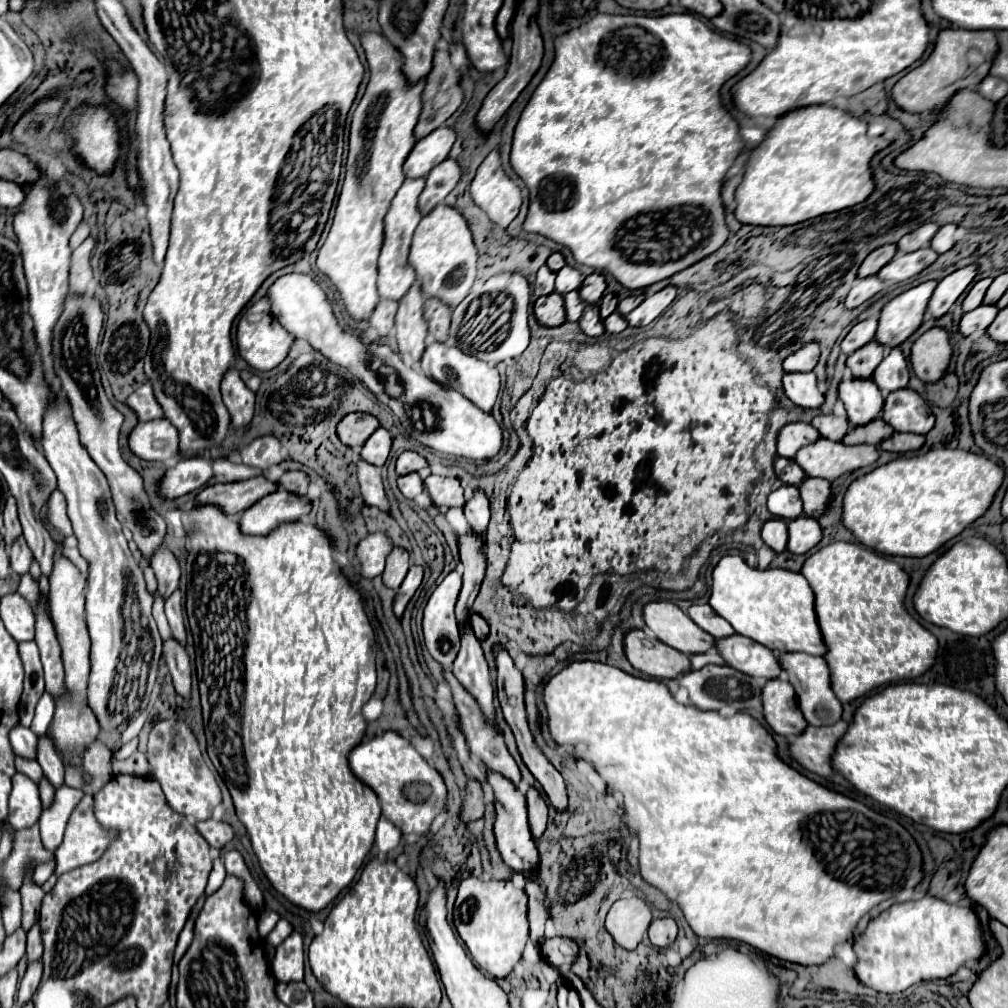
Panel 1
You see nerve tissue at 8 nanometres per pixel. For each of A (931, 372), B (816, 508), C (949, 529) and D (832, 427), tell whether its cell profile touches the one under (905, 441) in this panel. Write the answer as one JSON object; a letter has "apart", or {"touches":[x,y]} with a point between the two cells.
{"A":"apart","B":"apart","C":{"touches":[907,452]},"D":"apart"}

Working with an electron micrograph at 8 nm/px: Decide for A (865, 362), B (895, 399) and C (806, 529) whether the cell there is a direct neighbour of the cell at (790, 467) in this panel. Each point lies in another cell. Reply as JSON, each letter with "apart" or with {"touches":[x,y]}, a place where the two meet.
{"A":"apart","B":"apart","C":"apart"}

